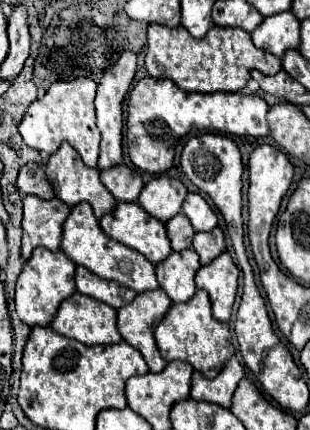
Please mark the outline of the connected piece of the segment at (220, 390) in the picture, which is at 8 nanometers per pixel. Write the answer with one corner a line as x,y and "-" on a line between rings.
231,357
215,379
207,379
199,371
193,371
191,397
199,399
199,401
217,403
217,405
229,409
231,395
241,379
243,379
243,367
239,365
239,361
235,357

